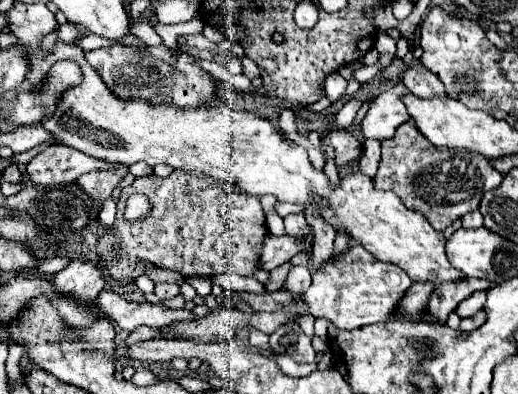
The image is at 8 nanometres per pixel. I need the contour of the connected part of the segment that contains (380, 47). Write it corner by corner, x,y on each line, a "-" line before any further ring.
380,32
375,40
374,48
379,54
389,53
395,56
396,43
396,40
388,36
385,32

